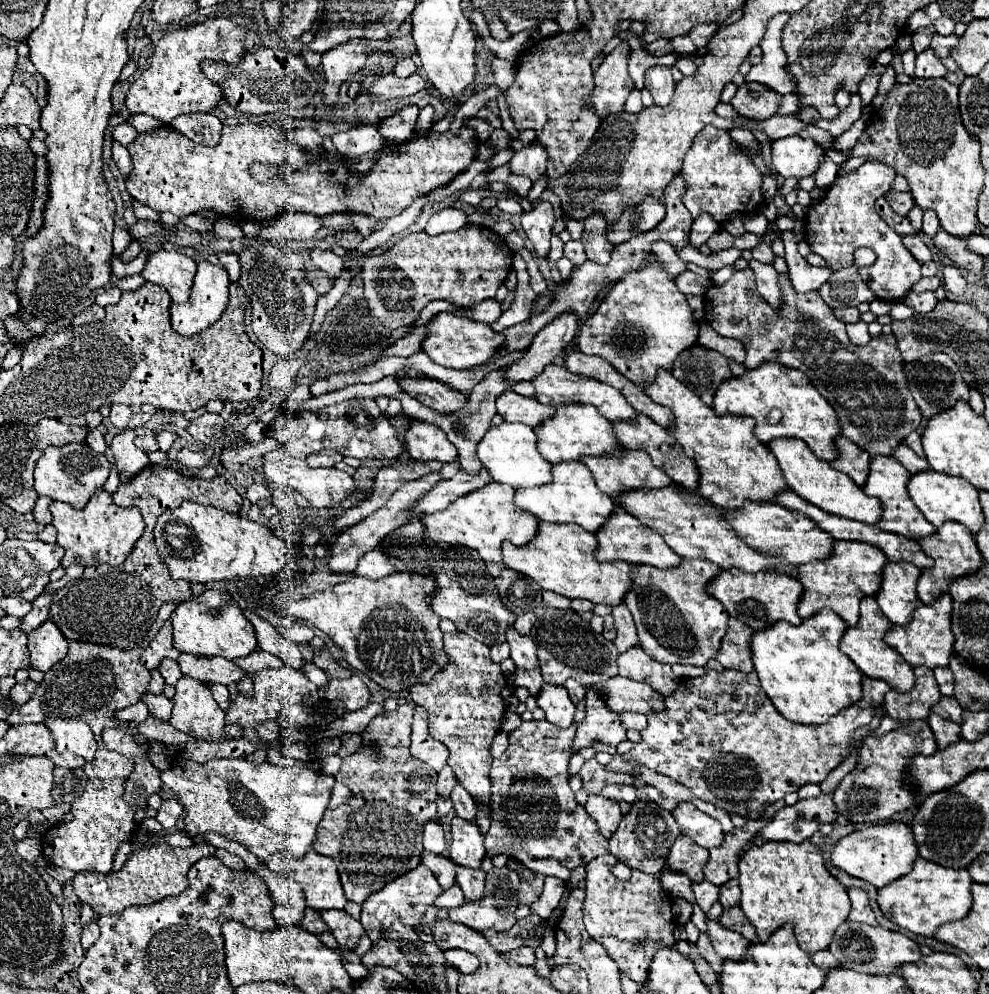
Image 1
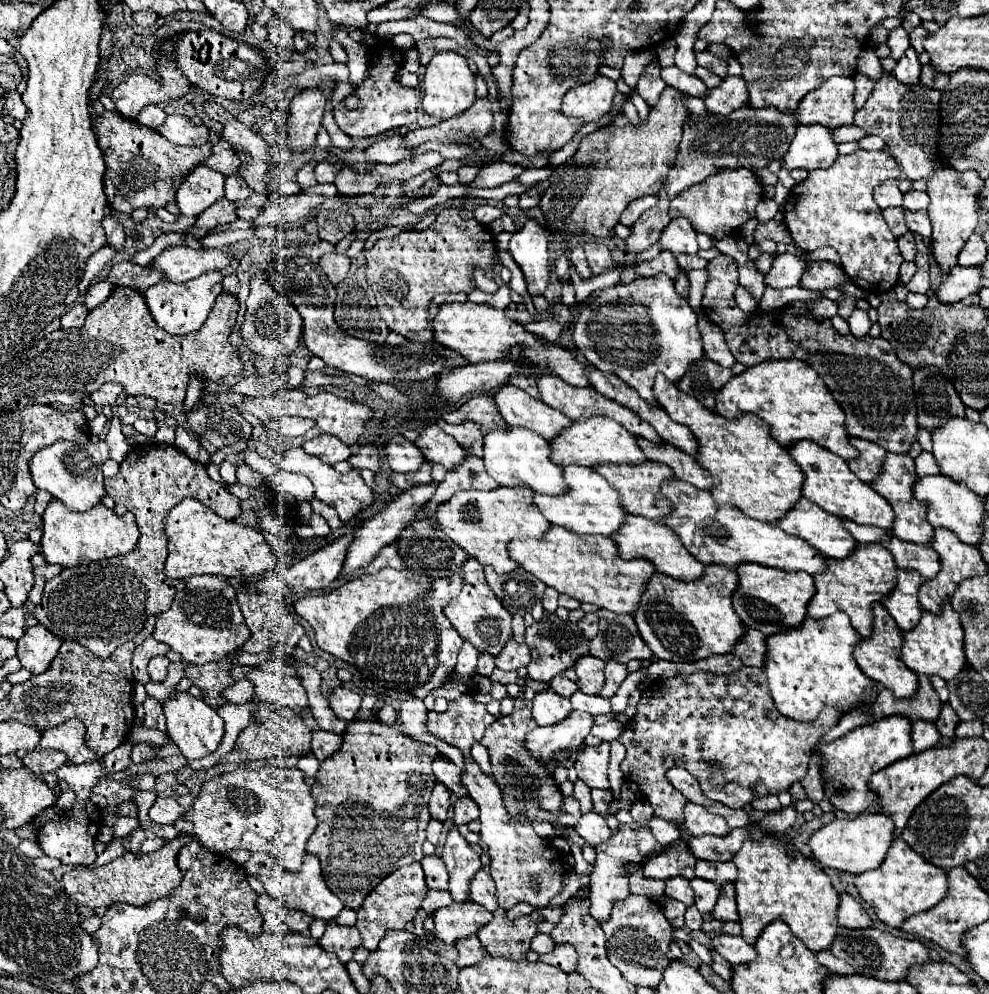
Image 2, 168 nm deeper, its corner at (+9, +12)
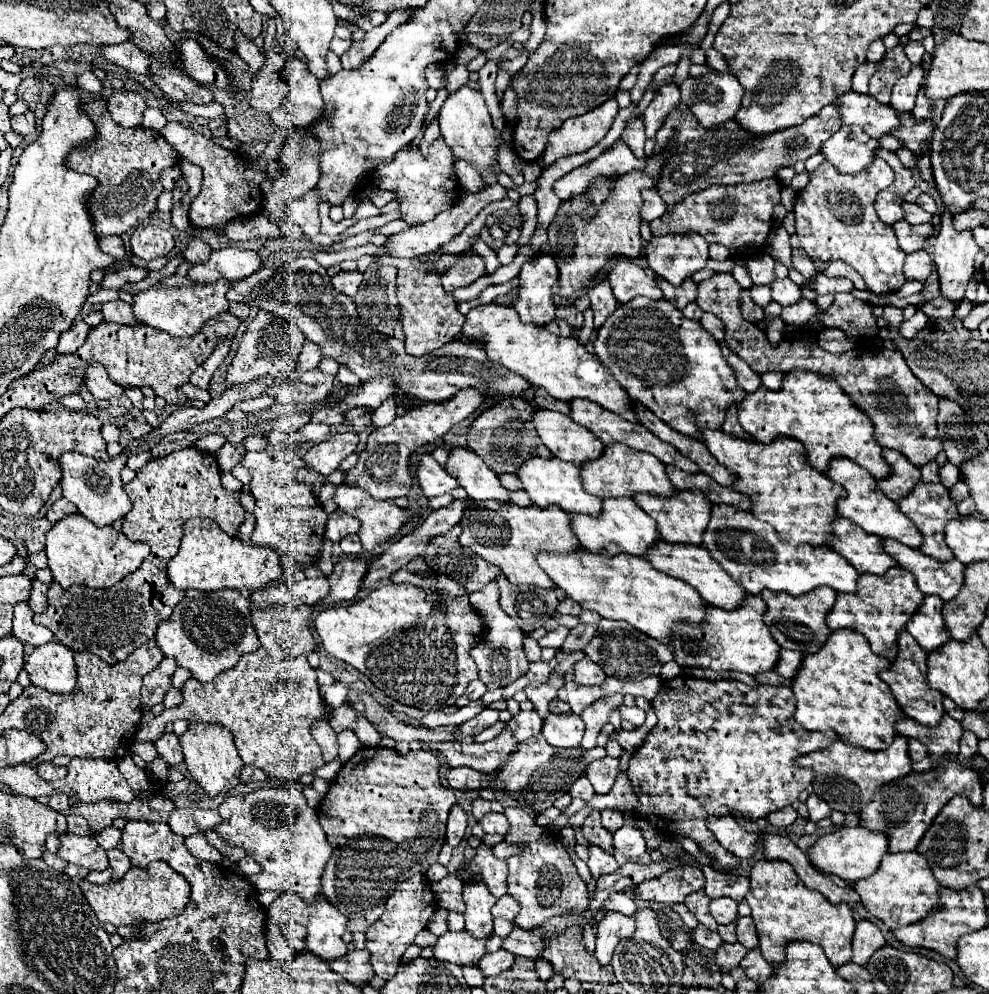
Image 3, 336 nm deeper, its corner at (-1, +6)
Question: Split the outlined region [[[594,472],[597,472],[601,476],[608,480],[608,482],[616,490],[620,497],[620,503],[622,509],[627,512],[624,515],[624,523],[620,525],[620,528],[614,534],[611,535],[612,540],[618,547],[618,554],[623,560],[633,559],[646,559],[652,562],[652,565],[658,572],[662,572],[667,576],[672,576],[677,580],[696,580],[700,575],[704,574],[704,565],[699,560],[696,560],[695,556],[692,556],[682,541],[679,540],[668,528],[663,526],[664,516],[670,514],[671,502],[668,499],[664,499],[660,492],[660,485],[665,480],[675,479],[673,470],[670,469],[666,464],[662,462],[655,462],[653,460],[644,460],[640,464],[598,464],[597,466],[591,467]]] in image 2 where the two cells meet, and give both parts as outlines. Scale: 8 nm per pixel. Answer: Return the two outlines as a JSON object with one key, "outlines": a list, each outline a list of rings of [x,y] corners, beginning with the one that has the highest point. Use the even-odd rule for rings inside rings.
{"outlines":[[[[644,460],[640,464],[598,464],[591,467],[594,472],[608,480],[620,497],[622,509],[627,514],[635,514],[651,518],[655,522],[662,522],[664,516],[670,514],[671,502],[664,499],[660,492],[660,485],[665,480],[675,479],[673,470],[662,462]]],[[[635,514],[624,515],[624,523],[614,534],[612,540],[618,547],[618,554],[623,560],[646,559],[658,572],[672,576],[677,580],[696,580],[704,574],[704,565],[695,556],[692,556],[682,541],[679,540],[662,522],[655,522],[651,518]]]]}

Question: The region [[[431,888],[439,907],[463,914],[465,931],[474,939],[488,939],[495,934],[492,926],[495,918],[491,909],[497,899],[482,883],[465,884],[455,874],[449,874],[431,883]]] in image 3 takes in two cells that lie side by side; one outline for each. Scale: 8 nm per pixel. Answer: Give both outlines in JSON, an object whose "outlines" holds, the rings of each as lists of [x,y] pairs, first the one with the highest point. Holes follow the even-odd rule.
{"outlines":[[[[449,874],[446,878],[431,883],[431,888],[439,907],[464,915],[466,911],[463,900],[464,883],[457,879],[455,874]]],[[[464,883],[463,900],[466,906],[464,912],[465,931],[474,939],[488,939],[494,933],[494,919],[491,909],[497,899],[487,891],[482,883]]]]}

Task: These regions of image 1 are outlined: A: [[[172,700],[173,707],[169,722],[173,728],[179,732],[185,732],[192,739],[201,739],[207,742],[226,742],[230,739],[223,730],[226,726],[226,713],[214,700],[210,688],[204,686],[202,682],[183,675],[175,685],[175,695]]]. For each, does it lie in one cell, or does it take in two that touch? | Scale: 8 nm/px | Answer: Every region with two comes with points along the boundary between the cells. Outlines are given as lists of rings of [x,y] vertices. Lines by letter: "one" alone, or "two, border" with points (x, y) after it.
A: one

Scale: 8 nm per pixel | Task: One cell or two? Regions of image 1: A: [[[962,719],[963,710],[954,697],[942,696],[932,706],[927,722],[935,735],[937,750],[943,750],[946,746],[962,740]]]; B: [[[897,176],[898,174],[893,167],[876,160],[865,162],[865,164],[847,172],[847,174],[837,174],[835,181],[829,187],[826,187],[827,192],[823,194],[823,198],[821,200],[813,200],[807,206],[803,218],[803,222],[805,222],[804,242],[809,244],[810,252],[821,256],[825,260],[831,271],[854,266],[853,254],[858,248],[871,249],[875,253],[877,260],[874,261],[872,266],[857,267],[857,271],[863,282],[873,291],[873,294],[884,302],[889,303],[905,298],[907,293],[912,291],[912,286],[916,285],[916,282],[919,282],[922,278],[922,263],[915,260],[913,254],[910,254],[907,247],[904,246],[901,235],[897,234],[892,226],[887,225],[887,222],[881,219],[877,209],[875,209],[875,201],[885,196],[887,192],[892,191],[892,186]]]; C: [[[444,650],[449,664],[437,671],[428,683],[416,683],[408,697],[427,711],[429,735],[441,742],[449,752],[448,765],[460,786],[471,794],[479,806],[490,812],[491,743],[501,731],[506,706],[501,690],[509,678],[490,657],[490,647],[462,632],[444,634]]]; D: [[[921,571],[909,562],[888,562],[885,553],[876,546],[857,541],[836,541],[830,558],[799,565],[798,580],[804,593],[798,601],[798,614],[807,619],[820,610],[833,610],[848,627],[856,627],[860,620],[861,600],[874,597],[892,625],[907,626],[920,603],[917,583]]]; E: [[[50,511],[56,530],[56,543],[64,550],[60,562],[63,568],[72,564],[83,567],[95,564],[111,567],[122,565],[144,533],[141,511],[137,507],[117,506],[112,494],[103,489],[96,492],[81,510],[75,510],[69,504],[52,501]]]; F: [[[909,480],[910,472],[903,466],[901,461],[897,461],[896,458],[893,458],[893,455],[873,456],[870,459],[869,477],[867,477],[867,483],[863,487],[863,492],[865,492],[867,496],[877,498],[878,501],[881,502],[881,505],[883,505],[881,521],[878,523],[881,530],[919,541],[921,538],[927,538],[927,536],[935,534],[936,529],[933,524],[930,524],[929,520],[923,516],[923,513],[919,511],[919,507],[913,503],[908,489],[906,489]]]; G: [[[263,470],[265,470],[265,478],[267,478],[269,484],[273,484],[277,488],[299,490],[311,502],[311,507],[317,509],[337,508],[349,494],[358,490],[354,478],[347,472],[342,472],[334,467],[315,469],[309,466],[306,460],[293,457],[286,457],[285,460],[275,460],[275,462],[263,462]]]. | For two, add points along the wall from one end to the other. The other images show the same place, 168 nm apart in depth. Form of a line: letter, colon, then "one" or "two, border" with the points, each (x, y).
A: two, border (931, 713), (936, 713), (960, 725)
B: one
C: one
D: two, border (888, 562), (881, 570), (880, 585), (874, 596)
E: one
F: one
G: one

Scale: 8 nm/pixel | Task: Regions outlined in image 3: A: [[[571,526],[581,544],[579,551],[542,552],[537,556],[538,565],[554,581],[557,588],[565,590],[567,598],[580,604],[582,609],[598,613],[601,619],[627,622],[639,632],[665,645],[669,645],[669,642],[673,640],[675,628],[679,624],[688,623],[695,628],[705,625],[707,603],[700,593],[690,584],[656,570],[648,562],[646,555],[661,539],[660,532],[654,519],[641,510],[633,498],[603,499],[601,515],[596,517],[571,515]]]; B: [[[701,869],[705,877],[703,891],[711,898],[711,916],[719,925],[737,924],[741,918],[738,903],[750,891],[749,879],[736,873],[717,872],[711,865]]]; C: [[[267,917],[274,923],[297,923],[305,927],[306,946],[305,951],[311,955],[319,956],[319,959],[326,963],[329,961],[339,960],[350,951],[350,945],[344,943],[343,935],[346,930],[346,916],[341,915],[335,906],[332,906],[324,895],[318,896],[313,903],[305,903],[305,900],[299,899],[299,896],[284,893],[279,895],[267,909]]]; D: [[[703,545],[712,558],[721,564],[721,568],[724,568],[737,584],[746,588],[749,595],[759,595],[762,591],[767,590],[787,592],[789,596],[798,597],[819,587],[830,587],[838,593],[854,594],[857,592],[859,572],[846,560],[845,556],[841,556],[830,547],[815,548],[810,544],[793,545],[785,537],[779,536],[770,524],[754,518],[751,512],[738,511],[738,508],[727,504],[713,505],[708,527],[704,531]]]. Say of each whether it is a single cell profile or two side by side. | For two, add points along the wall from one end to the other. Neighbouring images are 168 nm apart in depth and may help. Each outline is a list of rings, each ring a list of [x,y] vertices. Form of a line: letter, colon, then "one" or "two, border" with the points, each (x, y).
A: two, border (581, 548), (602, 552), (610, 556), (617, 553), (626, 553), (645, 557)
B: two, border (711, 899), (726, 897), (733, 899), (737, 903)
C: one
D: one

